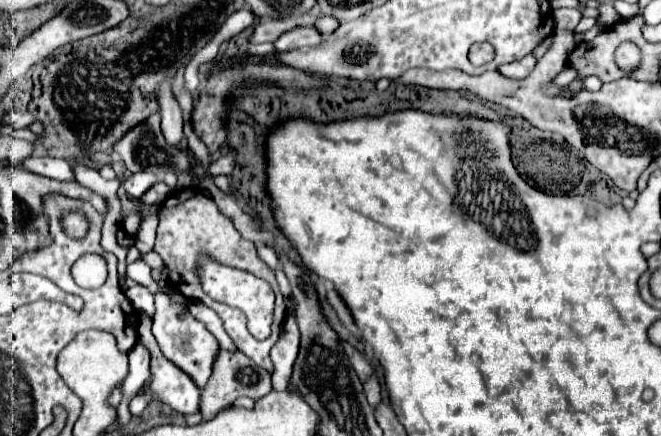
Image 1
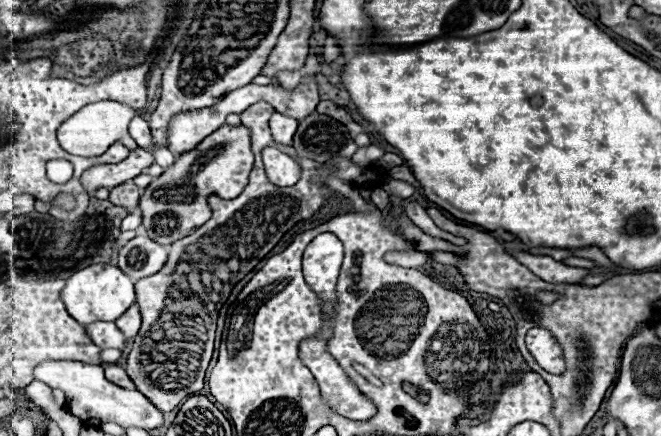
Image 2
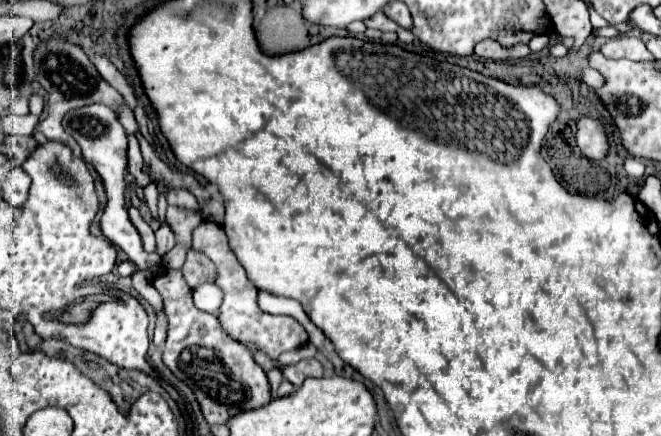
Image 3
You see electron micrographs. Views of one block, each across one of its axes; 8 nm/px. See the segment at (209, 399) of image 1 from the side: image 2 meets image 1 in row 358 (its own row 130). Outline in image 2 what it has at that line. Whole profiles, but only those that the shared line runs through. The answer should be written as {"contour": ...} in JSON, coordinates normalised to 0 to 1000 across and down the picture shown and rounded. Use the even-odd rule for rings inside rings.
{"contour":[[[366,284],[333,289],[327,303],[312,312],[293,344],[269,358],[269,367],[221,431],[221,440],[212,454],[215,518],[221,523],[221,537],[242,560],[260,560],[278,541],[287,541],[321,495],[315,454],[318,450],[330,450],[336,459],[357,454],[375,422],[381,376],[384,353],[375,294]],[[290,376],[293,399],[287,394]],[[248,459],[266,459],[266,463],[248,463]]]}

